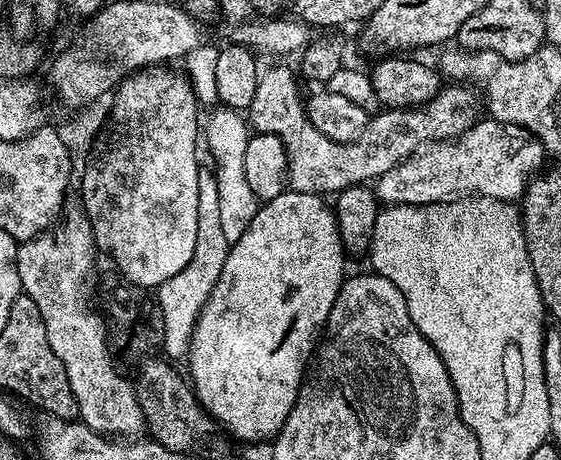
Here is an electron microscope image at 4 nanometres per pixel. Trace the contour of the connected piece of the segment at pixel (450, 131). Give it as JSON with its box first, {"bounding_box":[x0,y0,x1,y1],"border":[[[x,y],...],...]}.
{"bounding_box":[246,66,482,196],"border":[[[272,66],[268,71],[265,69],[257,80],[257,91],[254,92],[252,103],[246,109],[246,118],[255,133],[276,134],[282,140],[282,144],[288,150],[287,185],[298,194],[335,196],[341,190],[351,186],[371,183],[386,172],[390,172],[390,168],[402,164],[421,148],[434,142],[450,142],[452,139],[462,136],[482,118],[482,98],[471,85],[444,84],[441,85],[440,91],[422,106],[404,109],[384,108],[373,113],[369,117],[362,136],[355,142],[335,142],[330,140],[330,136],[322,136],[322,132],[318,132],[318,128],[314,128],[314,124],[308,119],[302,94],[300,98],[300,90],[296,87],[297,75],[293,74],[284,66]]]}

